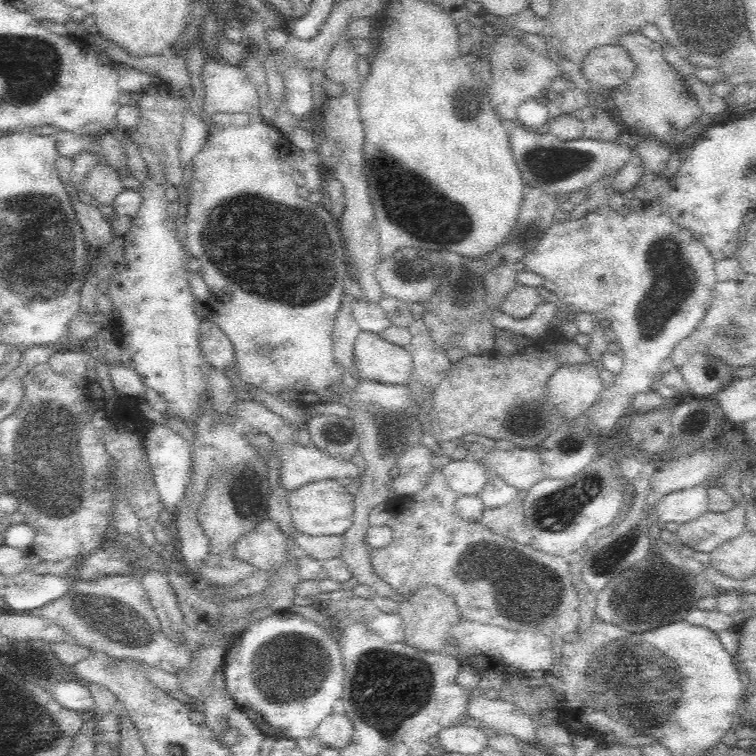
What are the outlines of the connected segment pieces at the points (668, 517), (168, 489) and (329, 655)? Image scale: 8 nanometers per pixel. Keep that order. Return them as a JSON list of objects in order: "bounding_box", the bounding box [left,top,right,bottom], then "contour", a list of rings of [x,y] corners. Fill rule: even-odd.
[{"bounding_box":[655,483,707,525],"contour":[[[702,483],[686,490],[674,490],[665,494],[655,504],[658,522],[663,525],[667,522],[677,524],[688,522],[699,517],[707,510],[707,484]]]},{"bounding_box":[145,421,191,514],"contour":[[[161,421],[148,428],[145,434],[145,447],[150,470],[153,473],[152,479],[158,489],[160,500],[164,503],[164,507],[173,514],[180,499],[184,497],[188,482],[190,482],[191,445],[185,441],[182,434],[173,432],[166,427],[164,421]]]},{"bounding_box":[223,609,346,739],"contour":[[[289,609],[252,621],[238,637],[223,658],[225,688],[237,708],[252,716],[253,724],[266,735],[294,739],[310,736],[318,724],[330,715],[334,700],[338,700],[344,688],[346,671],[336,637],[328,635],[314,621]]]}]

